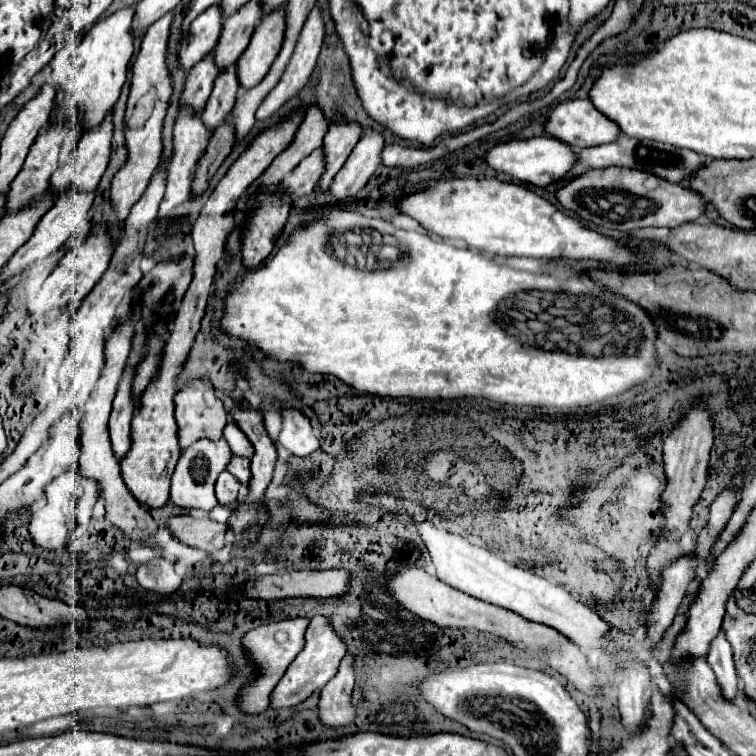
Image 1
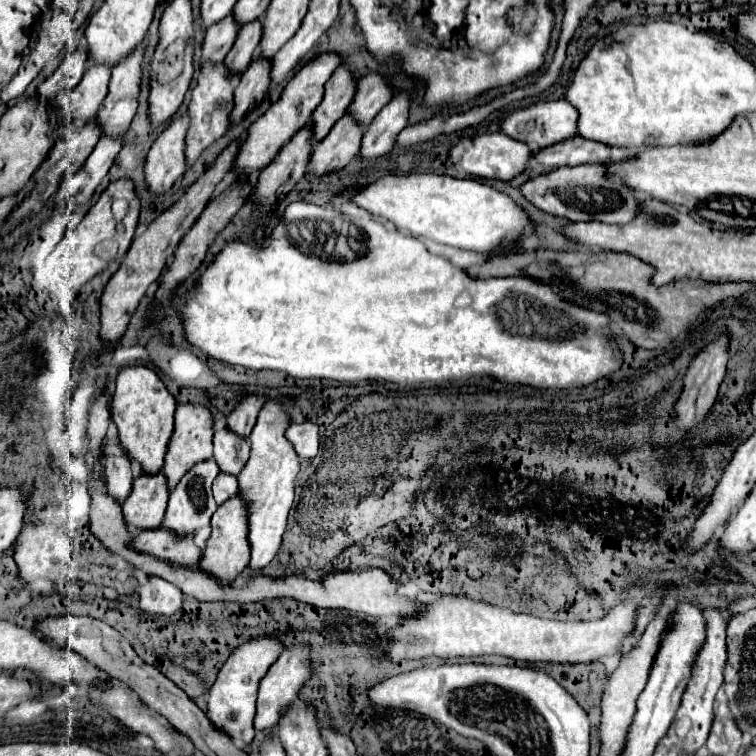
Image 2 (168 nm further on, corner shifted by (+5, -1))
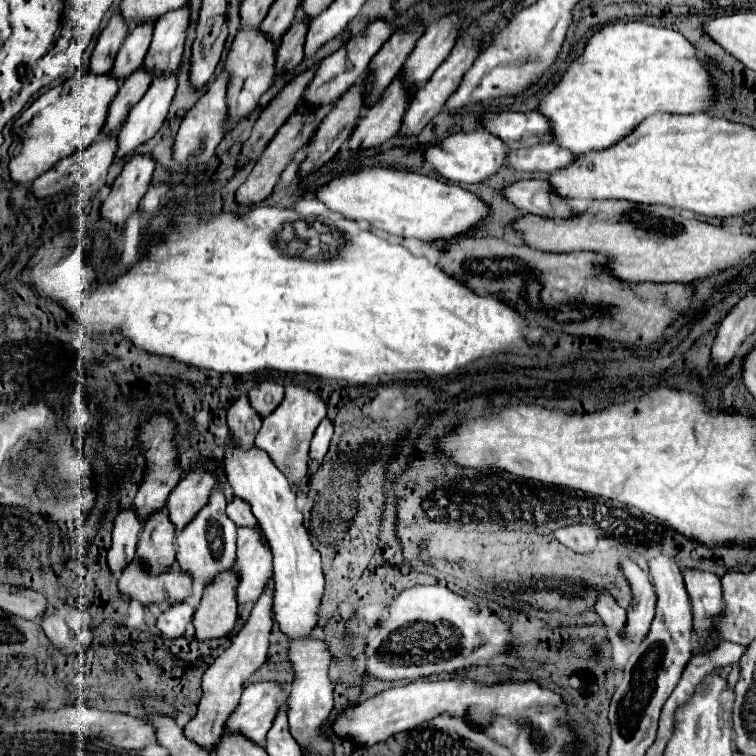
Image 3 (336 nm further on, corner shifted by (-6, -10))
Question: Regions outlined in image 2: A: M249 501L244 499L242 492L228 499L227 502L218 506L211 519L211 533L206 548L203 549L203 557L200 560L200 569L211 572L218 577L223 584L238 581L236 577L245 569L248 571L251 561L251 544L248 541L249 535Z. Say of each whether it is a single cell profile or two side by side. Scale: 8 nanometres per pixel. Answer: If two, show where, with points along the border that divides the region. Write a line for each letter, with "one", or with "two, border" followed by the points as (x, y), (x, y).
A: one

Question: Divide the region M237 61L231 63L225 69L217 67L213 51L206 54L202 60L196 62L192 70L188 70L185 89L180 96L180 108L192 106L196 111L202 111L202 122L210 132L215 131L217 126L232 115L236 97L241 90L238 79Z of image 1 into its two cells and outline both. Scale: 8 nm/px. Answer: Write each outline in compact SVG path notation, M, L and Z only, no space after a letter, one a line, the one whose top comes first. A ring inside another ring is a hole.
M213 51L196 62L193 69L188 70L185 89L180 96L180 108L189 105L196 111L202 111L219 73L220 68L217 67Z
M237 61L220 70L219 76L213 83L213 90L202 109L202 122L210 132L232 115L236 97L241 90L238 79Z

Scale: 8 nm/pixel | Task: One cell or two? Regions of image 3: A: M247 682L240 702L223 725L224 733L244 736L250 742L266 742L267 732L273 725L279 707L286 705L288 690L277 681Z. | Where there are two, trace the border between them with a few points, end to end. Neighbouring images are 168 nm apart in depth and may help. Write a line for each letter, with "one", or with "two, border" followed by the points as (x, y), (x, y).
A: one

